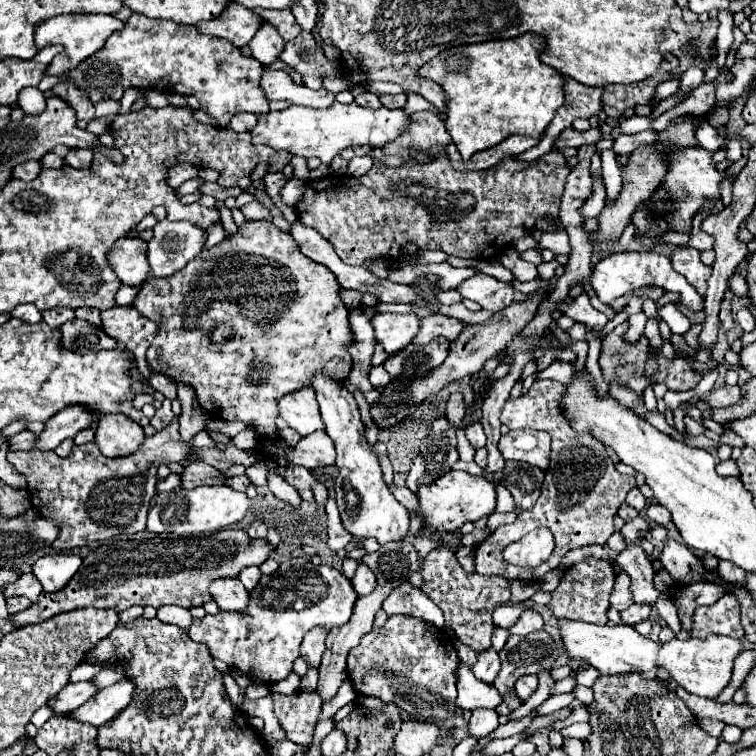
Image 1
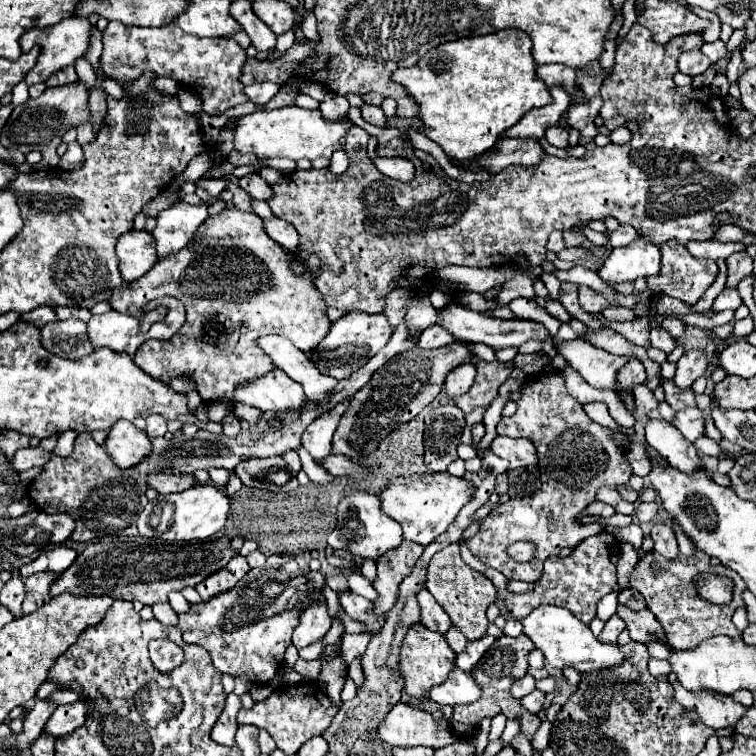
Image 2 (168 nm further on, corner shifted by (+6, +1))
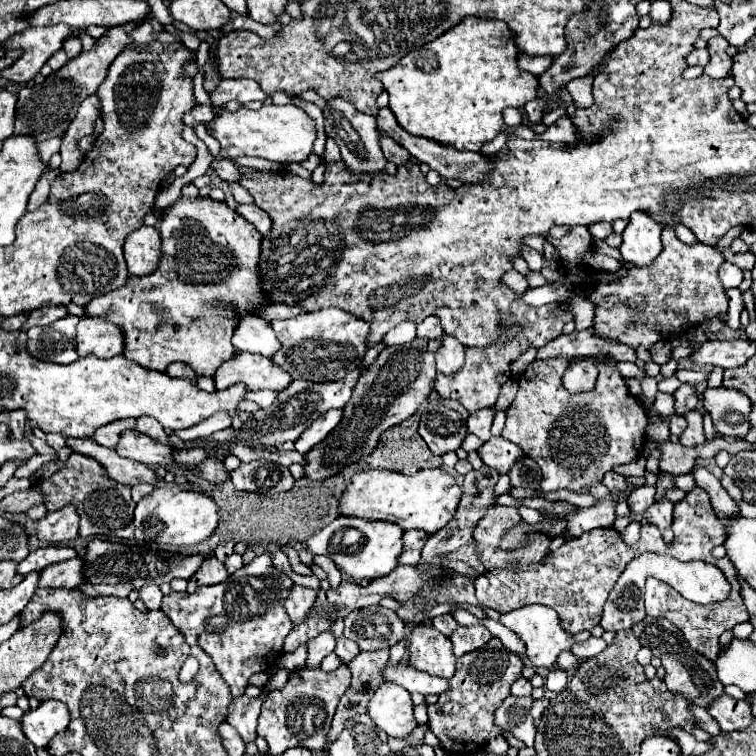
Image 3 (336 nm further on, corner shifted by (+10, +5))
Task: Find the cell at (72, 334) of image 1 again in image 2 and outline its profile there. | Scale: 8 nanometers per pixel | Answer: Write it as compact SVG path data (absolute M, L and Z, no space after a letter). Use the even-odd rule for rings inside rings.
M79 319L47 323L41 329L41 345L49 353L65 359L79 359L93 351L87 339L87 325Z

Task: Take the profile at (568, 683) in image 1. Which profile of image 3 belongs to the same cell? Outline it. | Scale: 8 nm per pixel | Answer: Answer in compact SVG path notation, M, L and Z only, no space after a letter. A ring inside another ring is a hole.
M509 695L501 703L501 707L497 709L497 713L495 713L495 723L503 731L511 731L527 747L531 747L533 745L533 739L535 739L533 717L529 715L531 703L533 703L531 697L515 697L515 695Z

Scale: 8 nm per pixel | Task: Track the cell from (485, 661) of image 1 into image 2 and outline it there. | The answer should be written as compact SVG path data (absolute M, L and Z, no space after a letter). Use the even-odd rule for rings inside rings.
M483 635L477 641L469 641L467 647L457 655L457 667L461 667L465 673L473 669L473 665L483 657L483 653L489 649L489 645L495 641L493 635Z

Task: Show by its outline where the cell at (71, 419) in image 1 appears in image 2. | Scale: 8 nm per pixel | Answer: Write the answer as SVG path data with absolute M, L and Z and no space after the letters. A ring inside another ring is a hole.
M53 435L53 437L47 437L47 439L41 439L39 447L33 449L33 447L27 447L27 449L19 449L15 455L13 455L13 461L11 461L11 471L13 473L21 473L21 471L27 471L35 465L45 465L53 453L53 447L57 443L57 437L59 435Z

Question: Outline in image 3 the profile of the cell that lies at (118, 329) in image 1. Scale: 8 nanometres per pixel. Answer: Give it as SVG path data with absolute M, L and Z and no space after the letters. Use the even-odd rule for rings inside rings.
M83 317L77 325L77 353L79 357L97 355L109 359L121 355L125 349L123 331L103 317Z

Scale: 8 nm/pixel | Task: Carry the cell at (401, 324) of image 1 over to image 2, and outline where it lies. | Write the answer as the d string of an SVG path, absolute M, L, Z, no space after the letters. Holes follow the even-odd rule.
M349 311L335 323L331 323L325 339L313 351L309 351L307 357L323 375L331 375L333 379L341 381L351 377L353 371L363 367L381 347L385 347L391 333L393 331L385 315L365 315L363 311Z

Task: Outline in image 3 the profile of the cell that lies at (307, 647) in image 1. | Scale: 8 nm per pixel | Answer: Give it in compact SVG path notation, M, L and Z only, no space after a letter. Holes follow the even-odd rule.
M299 585L293 587L291 595L285 599L285 609L293 625L299 625L309 617L311 609L315 607L315 601L317 601L317 591L309 587L299 587Z

